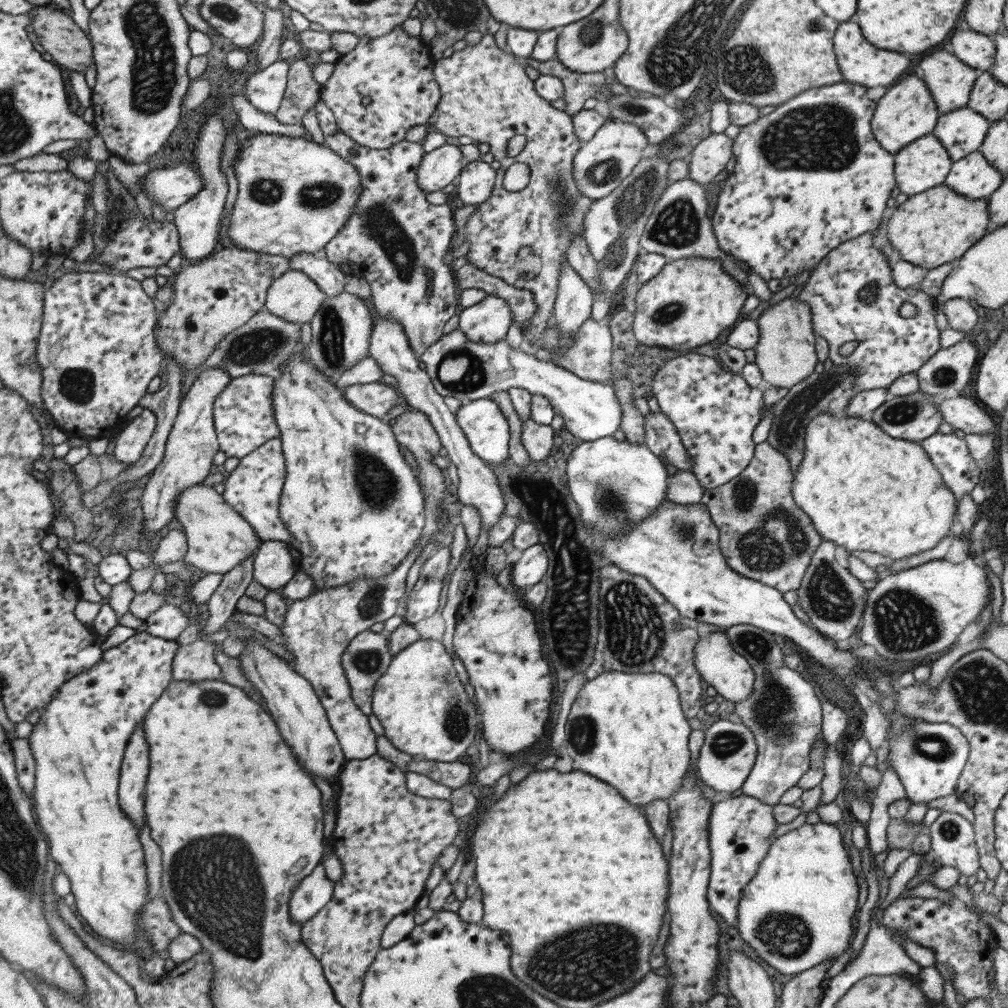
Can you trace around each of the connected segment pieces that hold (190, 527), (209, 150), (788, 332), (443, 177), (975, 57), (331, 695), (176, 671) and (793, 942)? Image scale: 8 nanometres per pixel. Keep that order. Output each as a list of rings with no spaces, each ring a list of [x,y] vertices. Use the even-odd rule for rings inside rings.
[[[208,484],[188,486],[176,496],[173,525],[180,527],[186,538],[183,562],[206,574],[228,573],[251,553],[255,554],[259,542],[250,524]]]
[[[216,113],[209,114],[201,125],[193,151],[198,177],[202,185],[199,192],[171,212],[171,222],[178,232],[179,252],[183,252],[189,262],[194,263],[205,258],[215,250],[218,244],[219,221],[225,196],[227,196],[227,178],[225,173],[219,169],[219,162],[221,162],[219,156],[221,156],[225,135],[221,117]]]
[[[785,297],[779,303],[768,306],[757,318],[756,324],[759,337],[752,348],[755,352],[753,364],[761,373],[764,386],[789,389],[814,372],[817,360],[807,305],[797,298]]]
[[[444,143],[421,157],[415,175],[416,185],[424,194],[437,192],[457,178],[465,163],[459,147]]]
[[[969,30],[951,32],[947,38],[951,44],[951,52],[957,60],[969,68],[983,72],[988,71],[993,64],[996,48],[991,36]]]
[[[439,513],[434,520],[425,520],[422,534],[409,554],[391,573],[377,579],[354,579],[325,590],[314,590],[303,600],[295,600],[286,608],[280,627],[284,647],[293,656],[291,668],[311,685],[325,709],[327,722],[335,733],[345,760],[364,759],[375,755],[374,728],[353,702],[350,686],[344,676],[340,661],[349,641],[359,632],[367,630],[374,622],[384,622],[396,611],[399,598],[405,592],[405,577],[411,564],[420,554],[423,546],[433,538],[438,525],[444,521]]]
[[[198,634],[189,644],[178,644],[172,658],[172,678],[191,682],[221,677],[221,669],[213,661],[214,636]]]
[[[803,823],[798,828],[795,828],[781,836],[775,837],[773,844],[769,846],[767,850],[767,856],[763,857],[759,861],[759,866],[756,868],[755,874],[751,877],[751,880],[742,888],[739,895],[737,905],[737,932],[739,936],[749,945],[751,950],[754,950],[755,954],[765,960],[769,966],[772,966],[781,974],[794,974],[803,972],[816,964],[823,961],[836,960],[841,955],[843,950],[849,942],[851,936],[851,919],[856,916],[855,906],[857,906],[857,883],[855,883],[855,876],[851,871],[851,862],[849,856],[843,848],[843,842],[841,840],[841,834],[834,825],[827,823],[815,823],[808,824]]]

